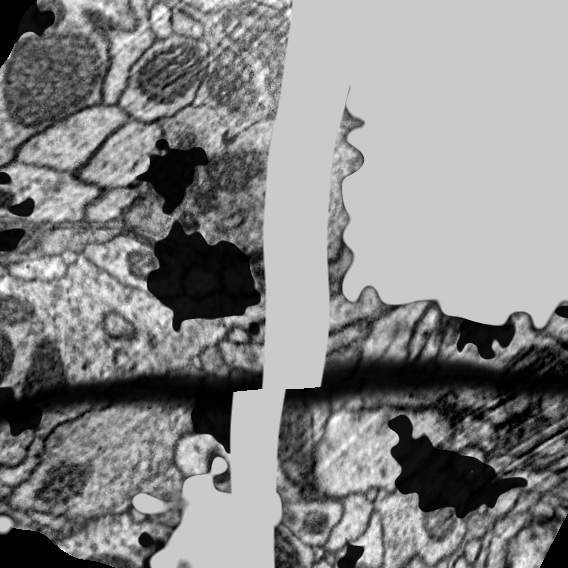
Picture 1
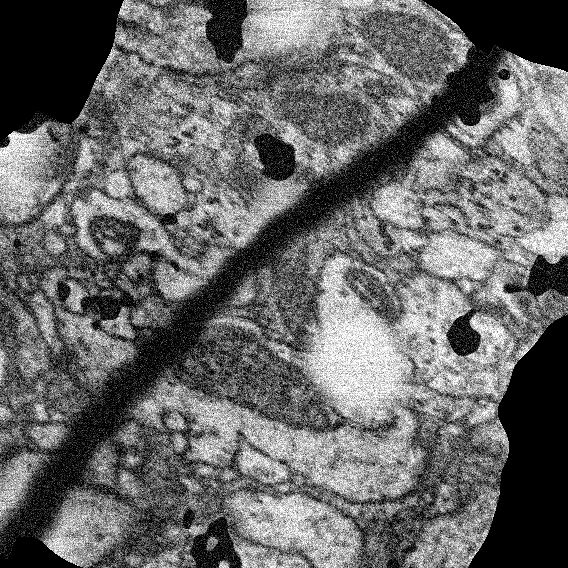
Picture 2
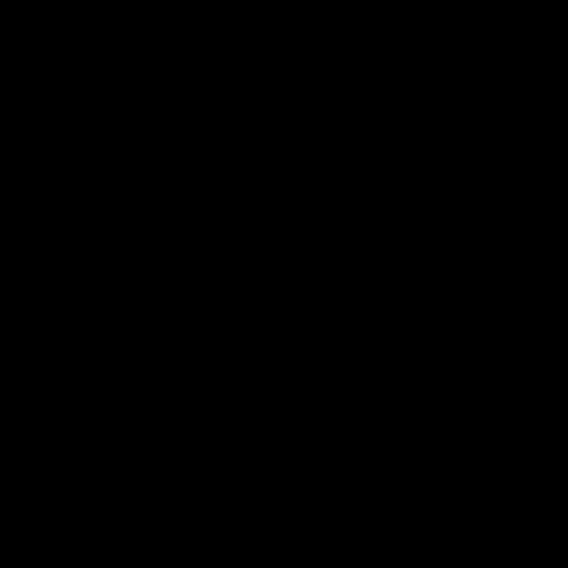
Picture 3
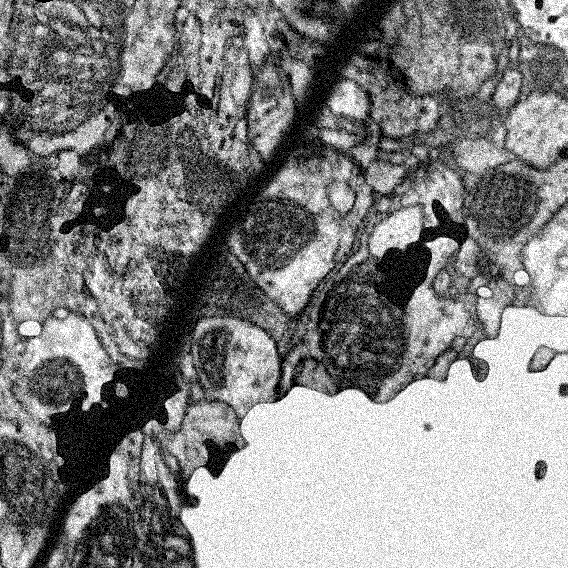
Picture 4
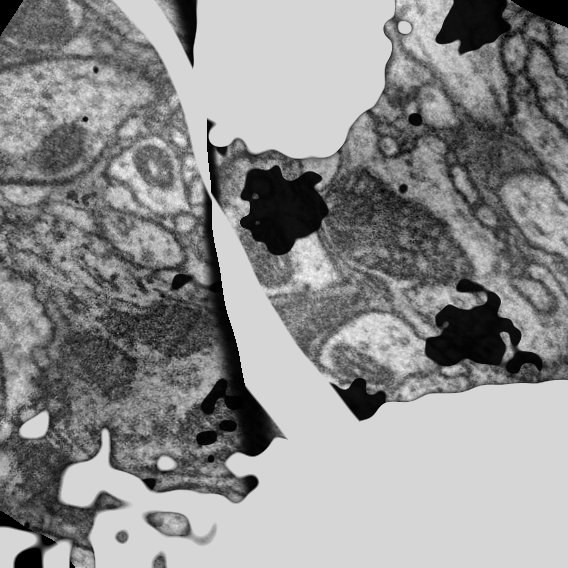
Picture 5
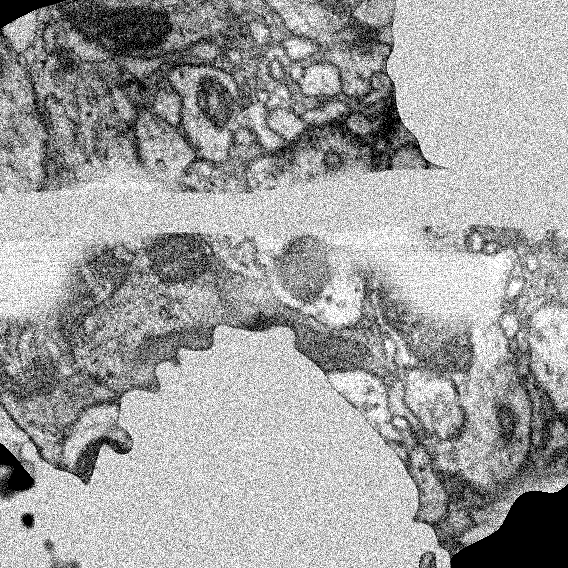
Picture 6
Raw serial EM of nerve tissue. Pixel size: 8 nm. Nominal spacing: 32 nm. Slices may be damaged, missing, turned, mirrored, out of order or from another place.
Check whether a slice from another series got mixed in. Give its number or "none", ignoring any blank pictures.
1

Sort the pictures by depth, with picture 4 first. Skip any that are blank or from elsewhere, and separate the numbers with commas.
4, 5, 6, 2

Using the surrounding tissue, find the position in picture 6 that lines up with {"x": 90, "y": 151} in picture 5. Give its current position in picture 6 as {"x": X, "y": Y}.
{"x": 162, "y": 47}

